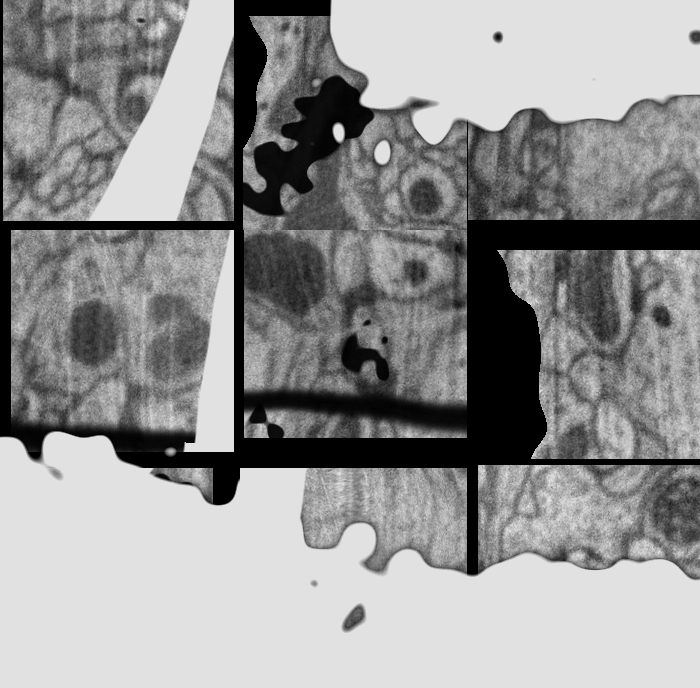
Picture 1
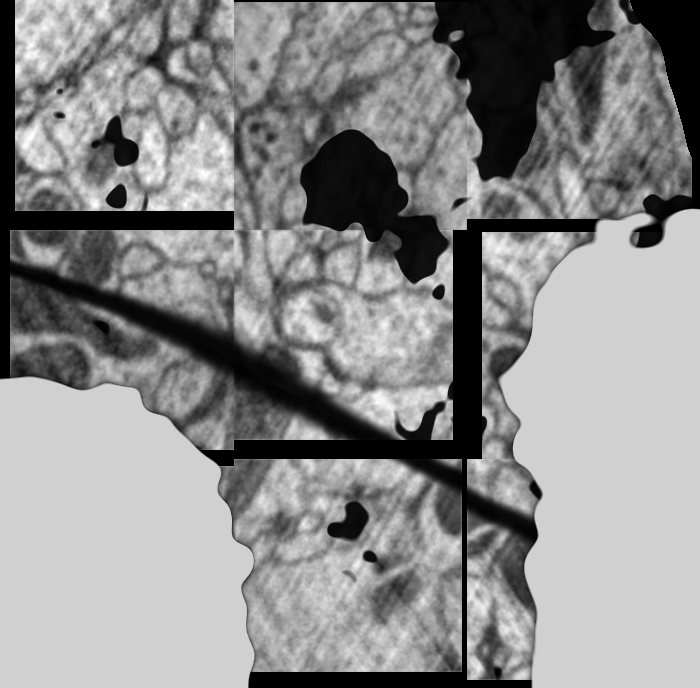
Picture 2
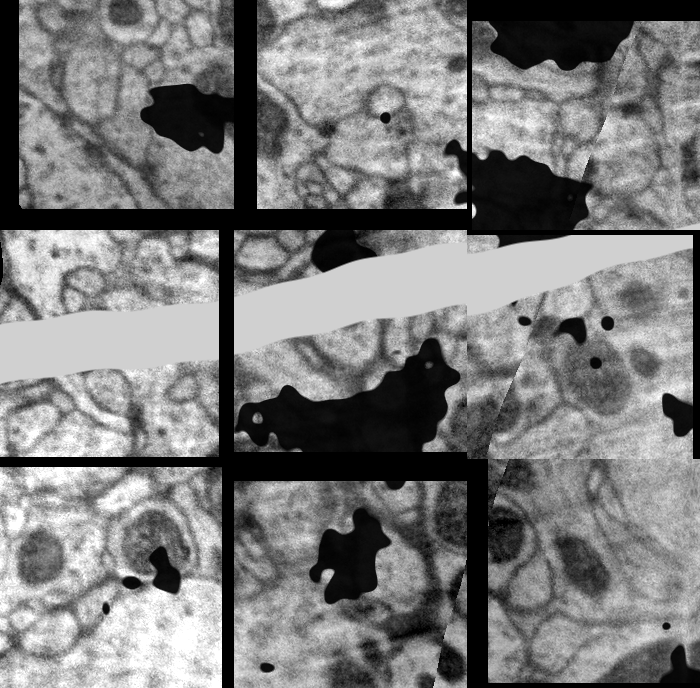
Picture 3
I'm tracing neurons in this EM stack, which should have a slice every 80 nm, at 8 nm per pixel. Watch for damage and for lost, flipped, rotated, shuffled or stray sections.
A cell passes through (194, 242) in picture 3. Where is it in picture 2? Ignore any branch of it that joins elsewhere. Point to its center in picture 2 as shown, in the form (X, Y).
(296, 202)

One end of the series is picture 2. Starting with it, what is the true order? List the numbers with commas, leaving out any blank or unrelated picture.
2, 1, 3

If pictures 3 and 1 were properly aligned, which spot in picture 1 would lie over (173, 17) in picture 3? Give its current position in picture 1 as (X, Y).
(412, 148)

